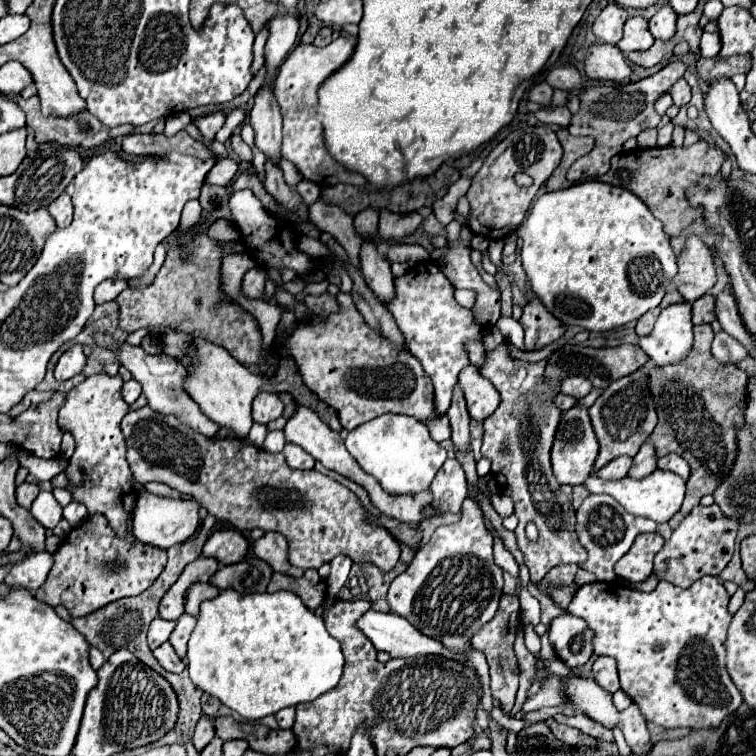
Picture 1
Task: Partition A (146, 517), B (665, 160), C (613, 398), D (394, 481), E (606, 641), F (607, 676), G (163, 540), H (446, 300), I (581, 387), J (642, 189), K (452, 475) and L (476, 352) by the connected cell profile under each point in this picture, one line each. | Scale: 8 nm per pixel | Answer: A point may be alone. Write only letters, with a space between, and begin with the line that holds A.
A G
B J
C
D
E
F
H
I
K
L

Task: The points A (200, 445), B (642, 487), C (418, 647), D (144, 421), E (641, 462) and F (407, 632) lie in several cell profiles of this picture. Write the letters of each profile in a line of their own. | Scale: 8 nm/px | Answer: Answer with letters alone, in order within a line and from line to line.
A D
B
C F
E

